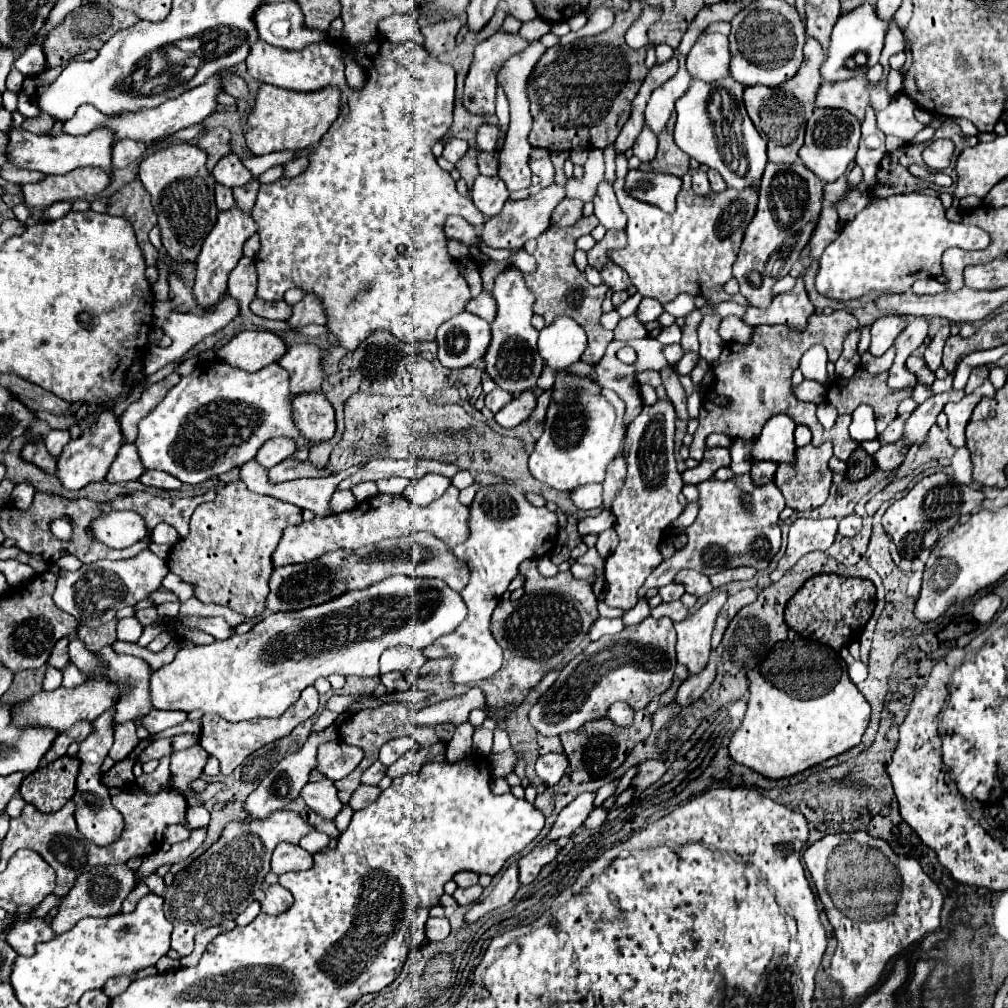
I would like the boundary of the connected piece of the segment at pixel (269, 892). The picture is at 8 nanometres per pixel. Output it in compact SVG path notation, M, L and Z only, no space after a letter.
M273 884L265 890L265 900L261 902L261 910L265 914L281 914L293 904L291 892L287 892L281 884Z

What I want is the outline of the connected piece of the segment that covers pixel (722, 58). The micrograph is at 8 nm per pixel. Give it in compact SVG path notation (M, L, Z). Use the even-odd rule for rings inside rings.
M701 34L691 52L687 54L687 70L695 80L703 80L707 84L719 82L731 76L729 70L731 52L729 40L723 34Z

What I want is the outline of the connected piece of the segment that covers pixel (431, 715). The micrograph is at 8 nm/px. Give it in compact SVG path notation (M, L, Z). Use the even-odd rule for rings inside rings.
M471 688L463 696L455 696L451 700L427 706L427 708L419 710L413 718L415 718L415 724L421 724L421 726L437 726L437 724L443 724L443 722L451 722L451 724L459 726L459 724L467 722L469 712L475 710L475 708L483 710L491 720L497 722L497 728L507 732L507 722L487 708L485 694L483 694L481 688Z

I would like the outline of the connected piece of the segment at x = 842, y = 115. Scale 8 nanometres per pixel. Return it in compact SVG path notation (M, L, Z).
M815 108L813 116L807 122L805 144L799 150L799 158L813 174L817 174L817 178L821 178L823 182L835 182L839 176L847 172L849 164L855 160L859 136L861 126L859 122L855 122L853 114L833 108Z

